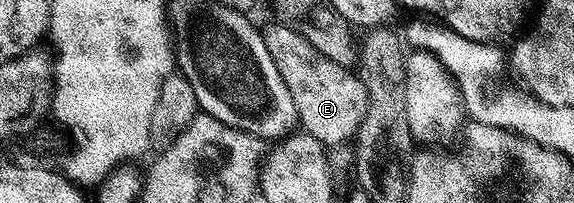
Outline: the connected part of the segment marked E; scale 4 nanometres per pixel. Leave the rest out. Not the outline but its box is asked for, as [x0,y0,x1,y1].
[264,20,367,147]

